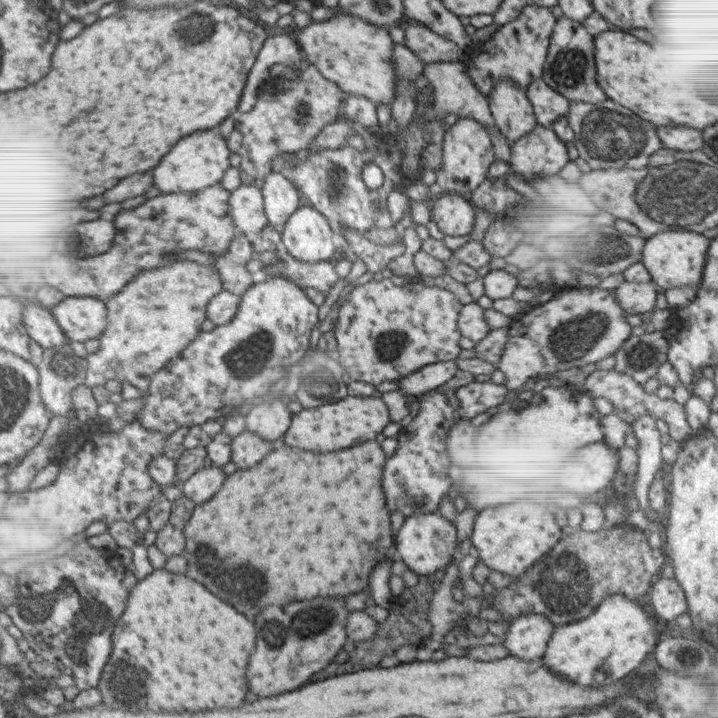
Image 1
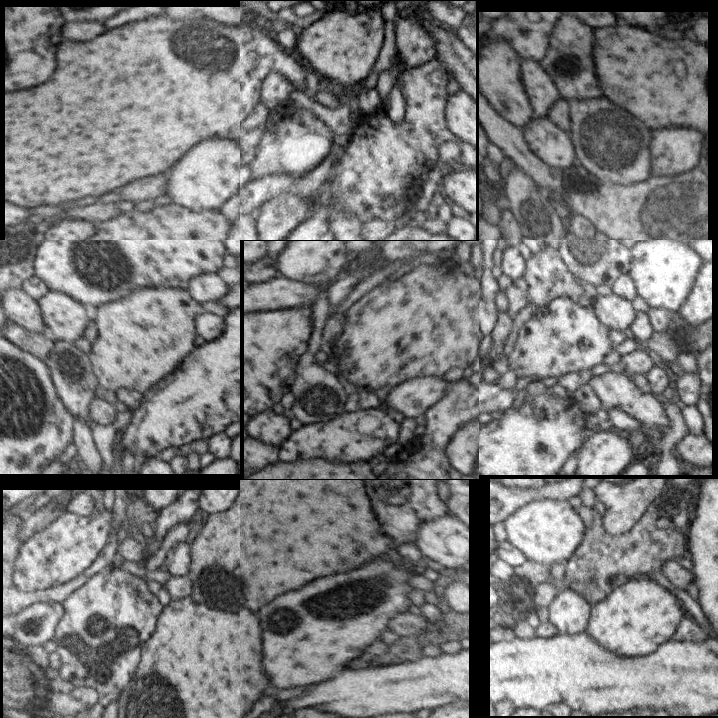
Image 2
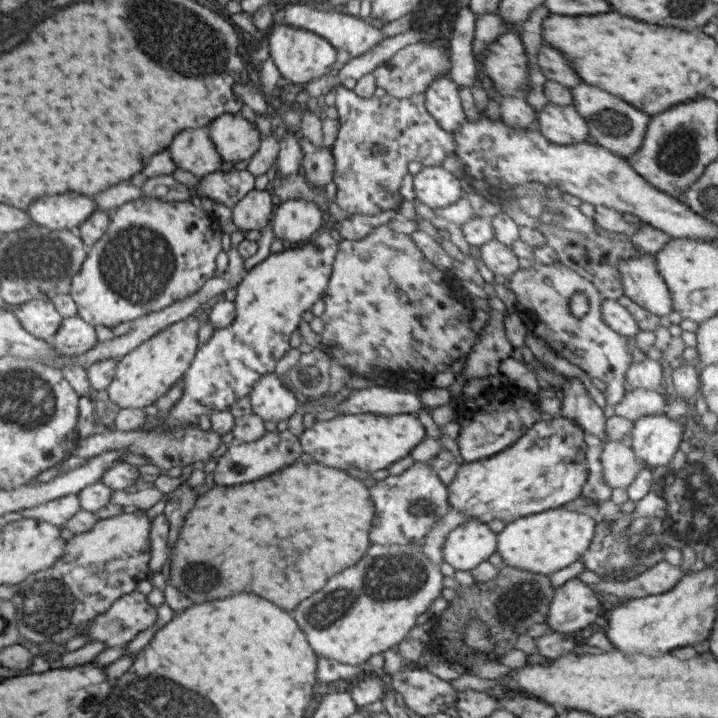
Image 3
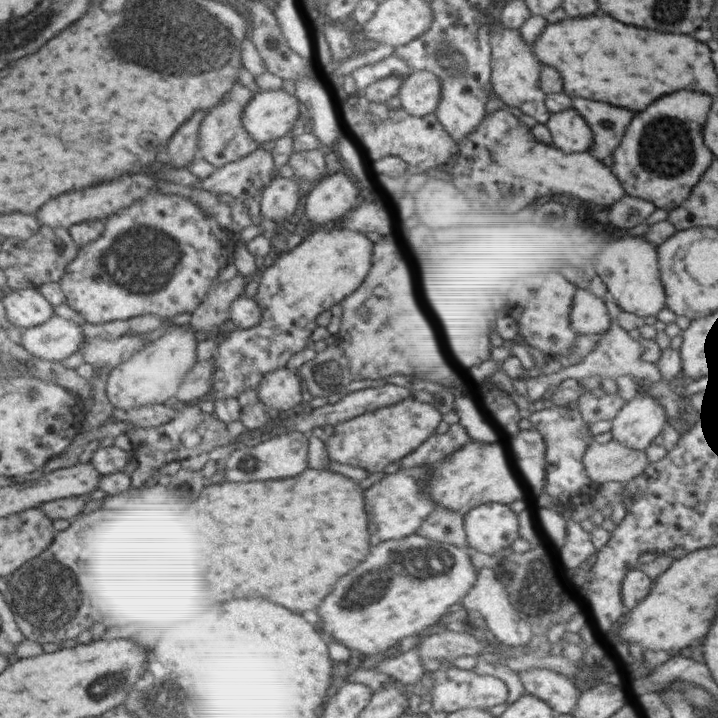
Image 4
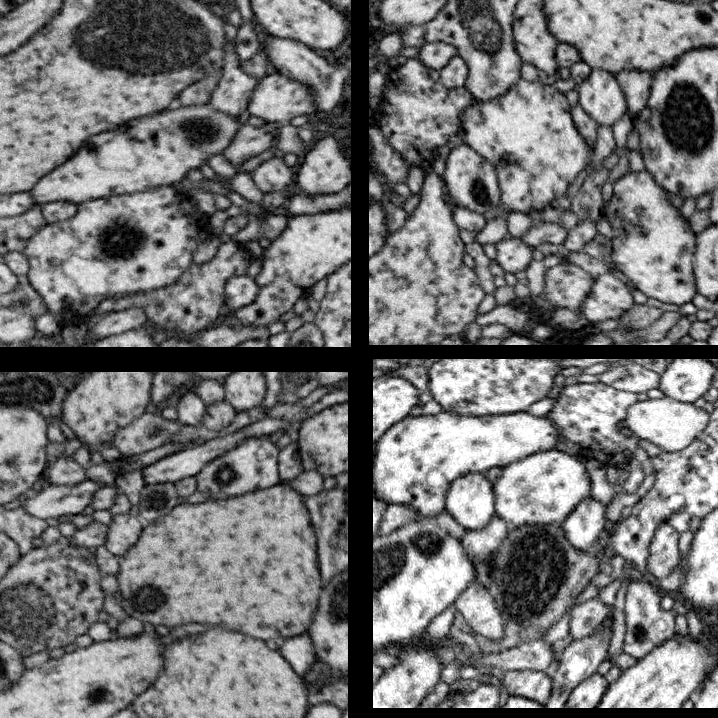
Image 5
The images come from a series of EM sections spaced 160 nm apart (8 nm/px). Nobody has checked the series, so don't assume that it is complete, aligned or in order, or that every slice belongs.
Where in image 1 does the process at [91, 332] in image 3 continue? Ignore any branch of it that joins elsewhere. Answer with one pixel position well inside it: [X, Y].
[82, 318]

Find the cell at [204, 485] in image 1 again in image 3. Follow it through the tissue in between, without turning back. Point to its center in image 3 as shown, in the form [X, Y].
[243, 462]

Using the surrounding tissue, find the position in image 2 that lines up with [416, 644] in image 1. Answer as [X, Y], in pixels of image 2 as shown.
[446, 629]

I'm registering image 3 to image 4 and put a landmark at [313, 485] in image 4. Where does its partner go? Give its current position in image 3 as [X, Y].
[309, 485]

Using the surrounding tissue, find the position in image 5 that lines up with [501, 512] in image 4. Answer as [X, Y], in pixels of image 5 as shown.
[470, 488]

